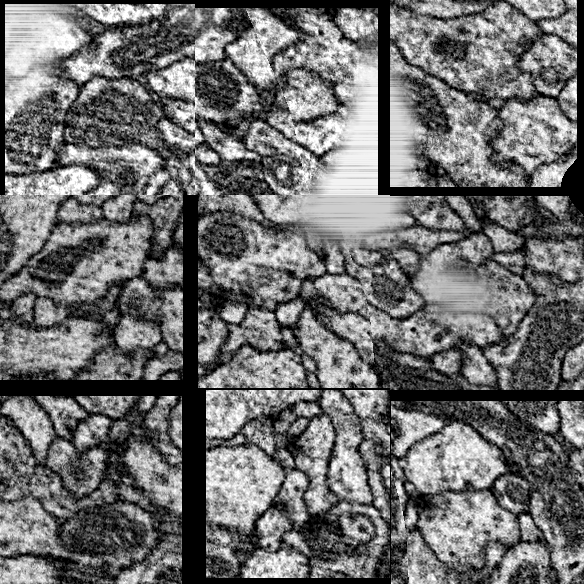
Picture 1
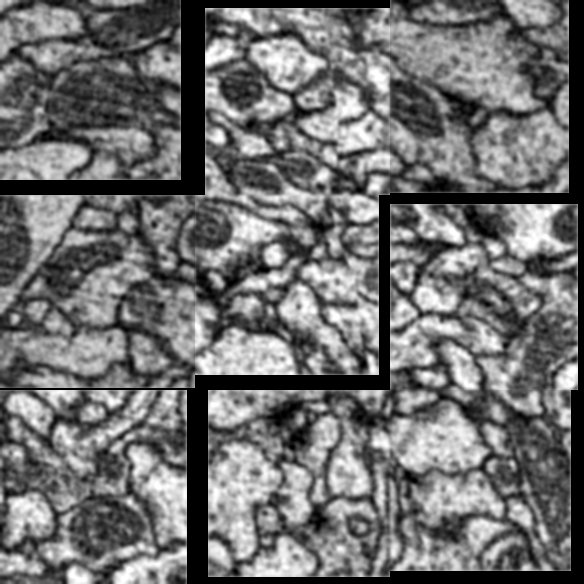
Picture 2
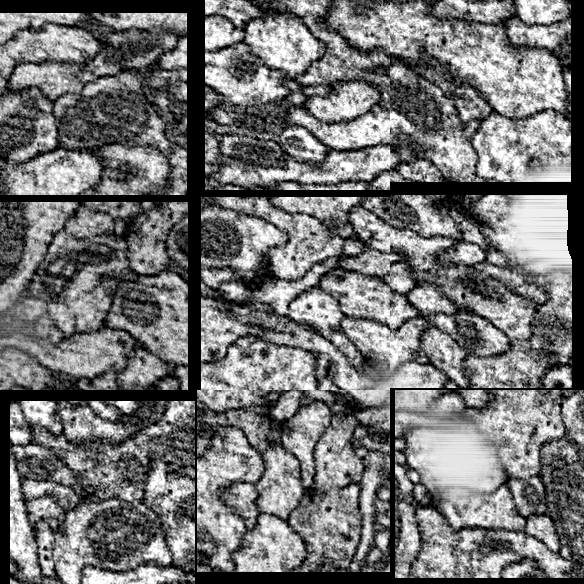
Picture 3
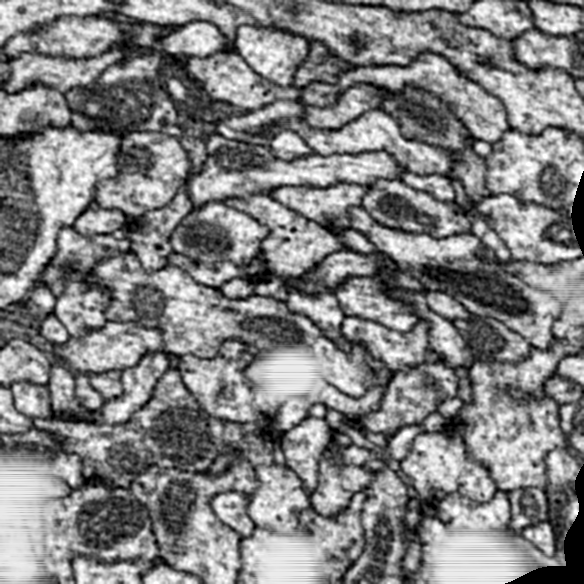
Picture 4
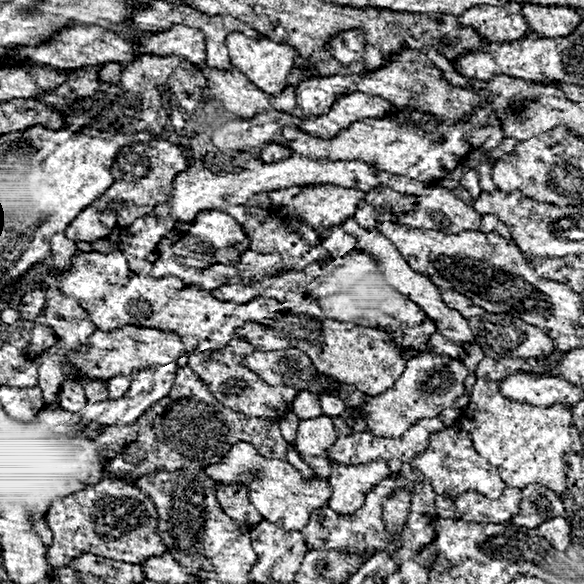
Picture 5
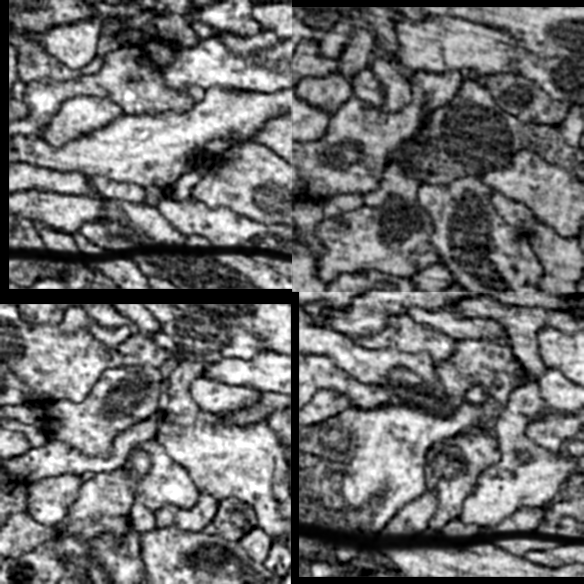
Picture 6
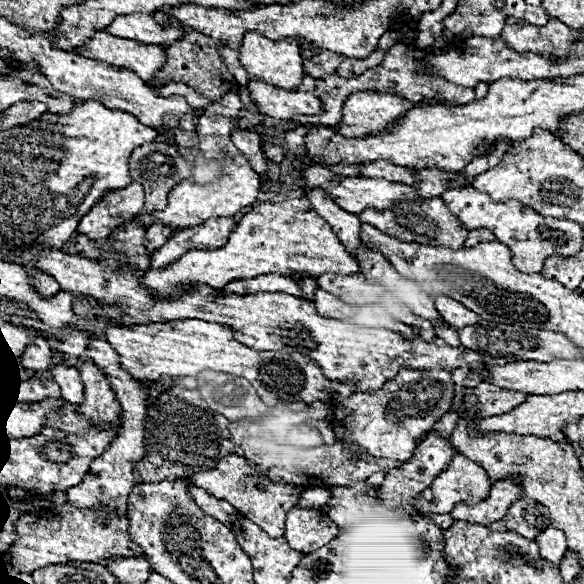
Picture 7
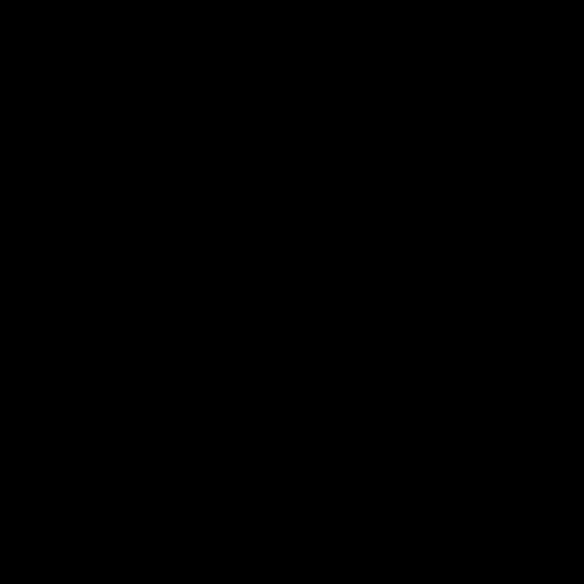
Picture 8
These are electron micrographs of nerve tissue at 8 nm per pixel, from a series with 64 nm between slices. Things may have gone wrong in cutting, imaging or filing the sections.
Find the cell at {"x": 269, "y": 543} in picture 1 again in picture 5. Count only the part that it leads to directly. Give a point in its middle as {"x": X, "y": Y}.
{"x": 234, "y": 500}

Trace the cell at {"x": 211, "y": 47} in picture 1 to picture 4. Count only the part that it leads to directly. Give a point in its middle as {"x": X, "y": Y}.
{"x": 198, "y": 39}

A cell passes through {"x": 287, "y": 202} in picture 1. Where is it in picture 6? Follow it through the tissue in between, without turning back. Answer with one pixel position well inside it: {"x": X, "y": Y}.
{"x": 68, "y": 215}

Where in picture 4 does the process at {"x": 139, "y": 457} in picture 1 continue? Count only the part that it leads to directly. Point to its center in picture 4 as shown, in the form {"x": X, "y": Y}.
{"x": 191, "y": 538}

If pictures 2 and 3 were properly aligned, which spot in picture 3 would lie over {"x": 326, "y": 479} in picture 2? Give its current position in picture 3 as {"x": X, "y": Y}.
{"x": 313, "y": 465}

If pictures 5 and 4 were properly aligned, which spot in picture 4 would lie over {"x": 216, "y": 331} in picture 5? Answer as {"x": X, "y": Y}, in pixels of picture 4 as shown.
{"x": 227, "y": 325}

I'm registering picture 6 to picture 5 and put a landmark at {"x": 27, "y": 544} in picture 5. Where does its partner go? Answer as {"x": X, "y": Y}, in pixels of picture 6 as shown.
{"x": 308, "y": 260}

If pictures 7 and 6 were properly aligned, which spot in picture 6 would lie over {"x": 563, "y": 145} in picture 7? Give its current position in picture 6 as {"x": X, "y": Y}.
{"x": 279, "y": 155}

